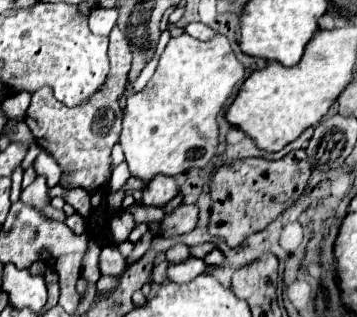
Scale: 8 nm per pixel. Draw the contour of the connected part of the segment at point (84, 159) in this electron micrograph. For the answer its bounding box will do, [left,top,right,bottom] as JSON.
[26,27,132,193]

